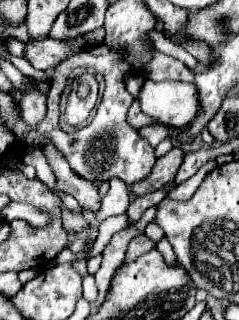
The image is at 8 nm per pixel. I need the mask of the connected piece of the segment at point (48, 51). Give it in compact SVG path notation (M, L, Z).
M78 36L72 44L60 44L60 40L52 38L42 38L32 44L26 44L24 48L24 58L34 66L34 70L50 70L58 62L70 58L76 48L82 48L86 40Z

